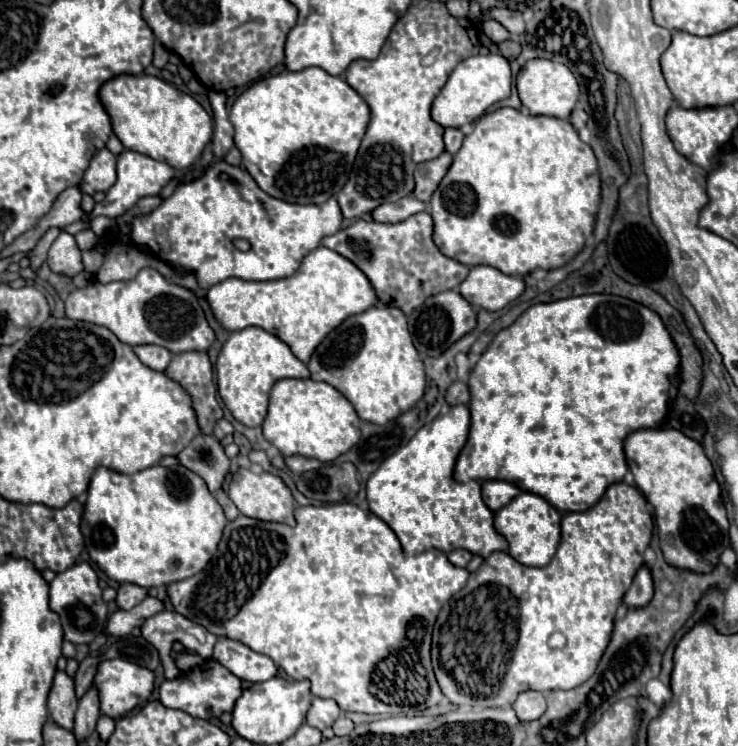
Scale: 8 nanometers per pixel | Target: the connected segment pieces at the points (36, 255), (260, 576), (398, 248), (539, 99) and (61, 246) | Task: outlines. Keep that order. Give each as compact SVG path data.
M49 229L47 235L43 235L43 239L37 243L37 247L33 249L33 255L31 255L31 267L37 269L45 259L47 259L47 249L51 245L51 241L55 239L55 235L59 235L59 229Z
M335 503L335 505L321 505L321 507L313 507L313 505L297 507L295 519L297 519L295 527L289 527L283 523L267 523L267 521L251 519L245 515L239 515L237 519L229 521L225 525L219 549L213 555L213 559L209 561L209 565L201 573L193 575L185 581L171 583L167 587L167 597L173 605L173 609L177 613L181 613L183 617L191 619L193 623L203 625L209 633L213 633L217 637L227 637L227 639L239 641L257 653L269 655L279 667L285 669L285 673L291 679L295 679L295 681L307 679L311 683L311 693L315 697L335 699L343 711L357 711L357 713L369 713L369 715L399 715L399 713L411 715L411 713L421 713L429 707L435 707L443 699L443 693L435 681L435 675L431 669L431 657L429 657L433 623L435 623L441 607L459 589L463 589L469 573L461 567L451 565L447 555L437 549L423 551L421 555L413 555L411 559L405 557L395 533L389 529L389 525L383 523L371 511L359 509L357 505L351 505L351 503Z
M419 211L407 217L401 223L377 223L377 221L355 221L347 229L337 231L321 241L323 247L337 251L355 263L371 281L377 299L383 305L399 307L405 315L409 315L415 307L423 305L423 301L435 293L457 289L459 281L467 277L469 267L445 257L435 243L431 241L433 221L427 211Z
M531 59L523 65L523 69L517 75L517 93L531 115L569 119L579 97L579 85L575 81L575 75L563 63L555 63L549 59Z
M61 231L49 249L49 267L53 273L63 277L75 277L83 271L81 249L75 247L75 239Z

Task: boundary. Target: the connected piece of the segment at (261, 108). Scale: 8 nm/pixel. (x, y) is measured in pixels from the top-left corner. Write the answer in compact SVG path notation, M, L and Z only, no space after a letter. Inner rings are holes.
M307 67L299 73L283 71L255 81L237 97L229 117L235 127L235 147L241 151L243 167L265 193L287 203L321 205L335 197L351 175L357 149L369 125L369 105L343 77L333 77L319 67Z

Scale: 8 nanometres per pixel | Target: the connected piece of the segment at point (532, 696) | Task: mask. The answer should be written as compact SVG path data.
M523 691L517 701L513 703L513 709L517 713L517 717L527 723L527 721L535 721L539 719L545 709L547 709L547 701L545 701L545 695L539 693L539 691Z

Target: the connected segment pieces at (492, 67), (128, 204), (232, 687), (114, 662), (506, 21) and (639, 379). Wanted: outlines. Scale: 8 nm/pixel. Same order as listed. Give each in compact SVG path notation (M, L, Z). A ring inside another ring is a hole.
M497 53L475 55L475 57L461 61L453 69L445 87L441 89L441 93L435 97L431 105L431 117L435 123L439 123L445 129L447 127L461 129L463 125L471 125L473 121L477 121L487 111L487 107L491 107L493 103L507 99L509 93L511 93L509 61Z
M123 151L117 157L117 181L115 185L107 191L105 199L101 203L95 205L95 209L91 211L93 217L97 215L105 215L109 219L115 219L119 215L123 215L125 211L129 211L139 199L147 197L147 195L157 195L175 175L175 169L163 161L155 161L147 155L135 153L135 151Z
M211 663L201 671L201 667L195 667L187 673L181 673L177 679L167 679L159 689L159 701L171 709L185 711L199 719L219 719L221 713L229 713L235 705L235 701L241 695L241 679L237 679L231 671L227 671L219 663Z
M105 659L99 663L93 687L99 693L99 703L101 703L101 715L107 715L111 719L119 719L125 713L133 711L137 705L149 701L153 693L153 673L149 669L143 669L135 663L129 663L125 659Z
M493 7L487 11L487 15L495 21L499 21L509 33L523 33L525 29L525 23L523 23L523 17L519 11L511 11L511 9L499 9L499 7Z
M581 295L581 297L569 297L559 299L551 303L537 303L529 307L517 321L503 331L499 331L493 339L493 343L487 347L487 351L479 357L475 365L475 373L469 375L469 411L471 424L469 437L465 447L461 449L457 457L457 465L453 471L455 481L509 481L521 491L535 493L543 497L549 505L553 505L561 513L573 513L573 511L585 511L599 497L605 493L605 489L621 481L627 473L627 461L623 455L623 441L631 431L645 429L645 427L659 427L663 423L663 417L667 413L667 399L669 389L675 385L679 369L679 355L675 349L675 343L671 341L671 335L667 333L665 325L661 323L659 315L647 309L645 305L639 305L631 299L617 297L617 295Z

